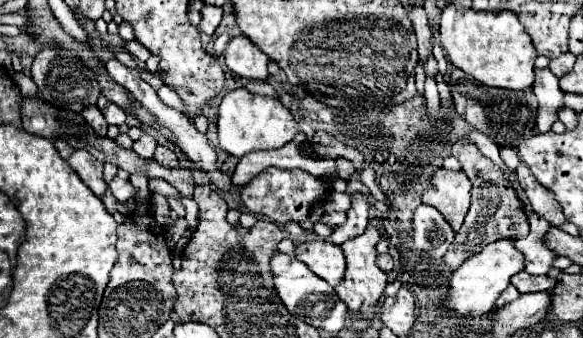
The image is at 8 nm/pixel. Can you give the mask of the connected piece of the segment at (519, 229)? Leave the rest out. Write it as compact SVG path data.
M459 139L453 145L451 153L463 165L463 171L467 173L467 177L473 183L473 195L471 195L469 213L467 213L459 233L455 235L455 239L453 239L449 251L445 253L445 259L443 259L447 263L447 267L453 271L465 259L469 259L471 255L479 253L483 247L487 247L489 243L493 243L497 239L511 239L511 237L527 235L529 223L527 223L527 215L525 215L523 203L519 201L515 189L505 179L503 171L497 165L493 165L491 159L483 157L479 153L479 149L473 143L469 143L467 139Z

